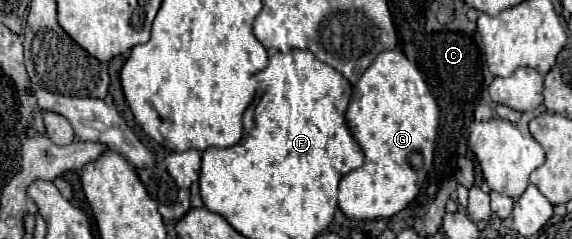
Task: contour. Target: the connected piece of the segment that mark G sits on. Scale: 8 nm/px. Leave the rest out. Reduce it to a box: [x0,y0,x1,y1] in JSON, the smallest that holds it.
[339,51,439,221]

